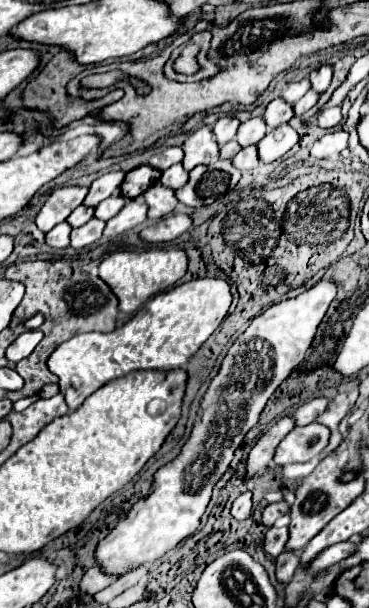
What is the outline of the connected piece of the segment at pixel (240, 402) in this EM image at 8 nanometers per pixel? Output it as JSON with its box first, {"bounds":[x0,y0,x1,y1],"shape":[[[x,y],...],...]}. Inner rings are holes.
{"bounds":[94,280,336,574],"shape":[[[320,280],[296,298],[270,306],[252,320],[242,336],[236,338],[222,360],[218,374],[212,378],[204,398],[200,400],[192,432],[180,454],[156,470],[148,496],[138,500],[122,524],[118,524],[98,544],[94,556],[106,572],[124,574],[144,562],[154,562],[172,550],[180,540],[196,532],[210,502],[214,484],[228,470],[236,448],[244,442],[246,432],[258,424],[268,398],[304,360],[316,328],[334,296],[336,286]]]}

